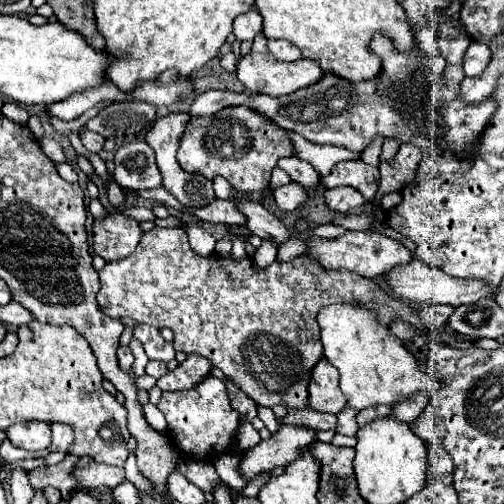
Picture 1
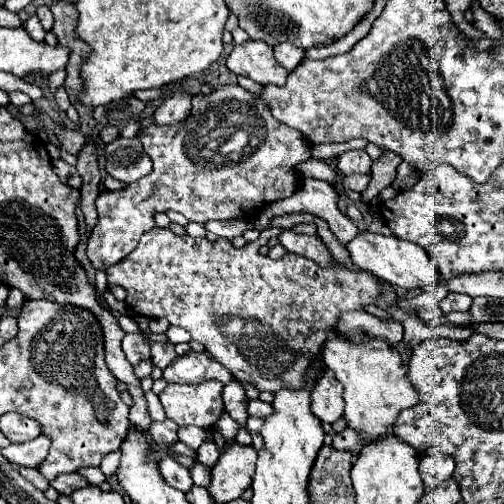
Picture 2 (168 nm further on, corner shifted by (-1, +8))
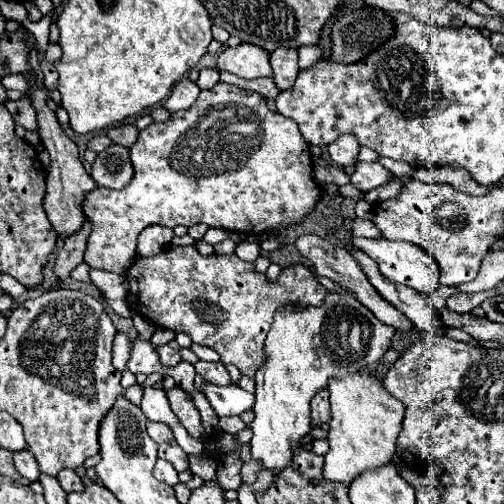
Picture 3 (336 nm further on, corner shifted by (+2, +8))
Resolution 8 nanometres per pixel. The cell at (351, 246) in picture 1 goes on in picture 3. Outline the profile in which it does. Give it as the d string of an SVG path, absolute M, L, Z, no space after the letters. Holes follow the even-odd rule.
M354 238L354 244L358 248L362 248L380 268L382 276L396 282L396 284L404 284L414 288L420 294L434 294L434 290L440 286L440 268L436 264L436 260L432 260L432 256L428 256L428 252L424 252L424 248L418 248L410 242L392 242L386 238L380 240L368 240L368 238Z

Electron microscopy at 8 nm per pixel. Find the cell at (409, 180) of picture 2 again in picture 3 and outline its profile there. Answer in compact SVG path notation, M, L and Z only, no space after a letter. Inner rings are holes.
M394 178L390 184L384 184L384 186L376 188L376 190L372 190L372 192L366 192L366 194L364 194L364 200L366 200L368 204L384 202L384 200L388 200L388 198L396 196L396 192L400 192L400 188L402 188L402 186L404 186L404 180Z

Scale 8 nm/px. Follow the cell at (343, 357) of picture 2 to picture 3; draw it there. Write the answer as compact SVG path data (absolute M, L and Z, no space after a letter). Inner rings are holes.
M352 374L344 380L330 380L330 450L324 454L324 480L350 484L366 470L376 470L388 464L396 452L396 438L404 420L404 404L384 390L384 384L376 376Z

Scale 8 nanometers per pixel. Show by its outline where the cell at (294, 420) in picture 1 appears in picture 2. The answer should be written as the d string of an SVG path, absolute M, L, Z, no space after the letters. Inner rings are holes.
M249 400L249 408L247 408L249 416L257 416L257 418L267 418L271 416L271 412L275 412L271 408L271 404L263 402L263 400Z

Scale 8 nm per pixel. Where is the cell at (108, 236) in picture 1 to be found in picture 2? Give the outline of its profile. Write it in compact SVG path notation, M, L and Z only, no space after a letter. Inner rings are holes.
M223 86L219 90L213 90L211 94L195 94L191 116L185 122L169 128L151 124L143 132L139 132L139 140L153 160L151 174L137 180L135 184L129 184L123 190L103 190L97 198L99 224L95 224L95 228L91 230L87 256L91 264L101 270L117 264L129 252L133 252L133 248L139 244L141 234L153 228L155 212L175 210L193 222L251 216L251 212L261 210L265 204L291 196L299 182L295 164L311 158L311 142L301 132L279 124L271 116L269 106L241 86Z

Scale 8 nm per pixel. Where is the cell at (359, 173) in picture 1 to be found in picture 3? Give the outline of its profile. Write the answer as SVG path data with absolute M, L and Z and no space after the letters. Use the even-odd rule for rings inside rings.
M344 134L344 136L336 138L336 142L328 144L328 152L330 152L330 158L332 158L334 164L348 166L348 164L356 162L358 152L360 152L360 146L358 146L356 136Z

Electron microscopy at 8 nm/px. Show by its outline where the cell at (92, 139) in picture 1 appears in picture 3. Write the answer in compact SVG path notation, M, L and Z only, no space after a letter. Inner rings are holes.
M126 124L126 126L118 126L118 128L110 128L106 132L116 144L120 146L130 146L136 138L138 138L138 128L134 124Z

